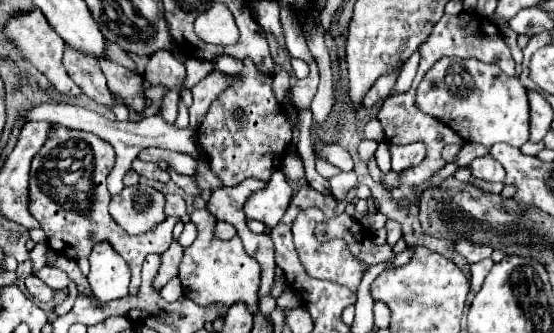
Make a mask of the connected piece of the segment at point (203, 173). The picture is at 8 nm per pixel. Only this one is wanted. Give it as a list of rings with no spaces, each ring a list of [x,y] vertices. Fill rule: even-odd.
[[[196,160],[196,174],[192,174],[190,178],[196,182],[198,188],[202,188],[202,190],[206,190],[206,192],[222,186],[222,182],[216,178],[216,174],[208,168],[206,160]]]

